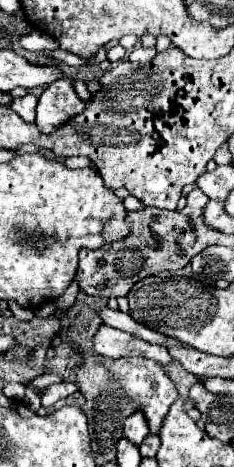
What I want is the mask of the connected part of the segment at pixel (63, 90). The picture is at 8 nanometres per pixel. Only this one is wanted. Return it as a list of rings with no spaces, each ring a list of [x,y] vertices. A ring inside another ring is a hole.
[[[56,80],[38,98],[36,126],[44,134],[52,134],[60,128],[60,124],[66,124],[66,120],[72,120],[74,116],[78,116],[78,112],[84,112],[84,108],[86,104],[74,90],[74,80]]]

